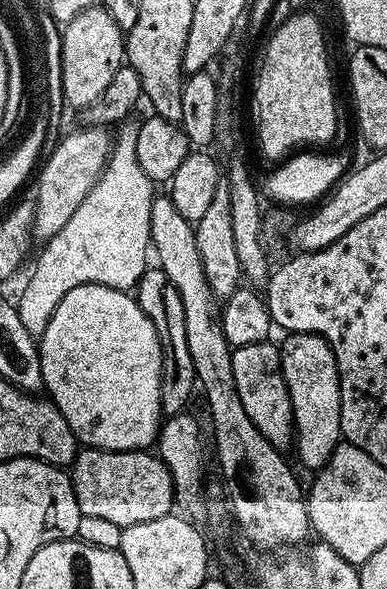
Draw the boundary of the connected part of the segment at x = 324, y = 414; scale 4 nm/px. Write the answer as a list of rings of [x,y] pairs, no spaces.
[[[291,333],[286,338],[279,347],[279,360],[295,418],[294,451],[300,465],[315,473],[329,461],[343,434],[339,370],[333,349],[320,335]]]

